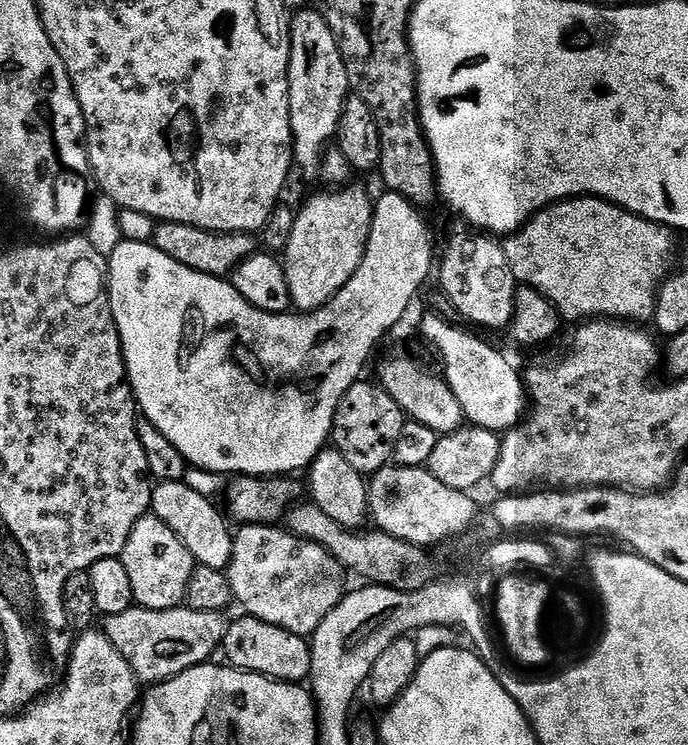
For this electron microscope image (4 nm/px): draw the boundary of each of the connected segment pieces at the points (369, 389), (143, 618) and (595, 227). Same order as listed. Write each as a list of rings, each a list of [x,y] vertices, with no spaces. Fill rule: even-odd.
[[[353,382],[349,384],[346,394],[334,405],[336,413],[334,414],[330,440],[335,451],[340,452],[342,458],[346,458],[346,462],[350,462],[350,466],[354,466],[354,470],[358,470],[362,474],[371,474],[379,468],[389,467],[391,460],[388,459],[395,454],[400,439],[402,441],[405,439],[406,417],[403,410],[398,406],[398,402],[394,402],[394,398],[390,398],[390,394],[385,388],[380,387],[379,383],[364,383]]]
[[[139,606],[129,607],[125,612],[118,612],[109,615],[106,622],[106,635],[110,642],[126,658],[128,665],[136,672],[137,680],[145,685],[151,686],[161,684],[164,680],[174,678],[182,674],[187,668],[193,668],[196,664],[206,664],[213,659],[212,656],[223,645],[224,636],[228,633],[229,621],[224,621],[225,613],[219,612],[200,612],[189,606],[169,606],[158,612],[154,609],[146,609]]]
[[[587,195],[557,202],[537,212],[531,221],[531,228],[533,234],[536,235],[536,241],[533,242],[532,248],[528,245],[528,240],[524,237],[524,234],[516,234],[504,244],[504,253],[514,270],[517,281],[523,282],[525,285],[532,285],[540,293],[543,293],[551,303],[555,304],[556,311],[561,317],[569,316],[570,319],[576,320],[575,322],[583,321],[585,318],[611,318],[621,322],[644,322],[640,320],[651,321],[653,319],[658,289],[665,279],[666,273],[669,271],[668,235],[670,235],[670,232],[667,227],[654,224],[642,216],[636,216],[633,212],[628,211],[628,209],[620,207],[619,204],[612,203],[611,199]]]

